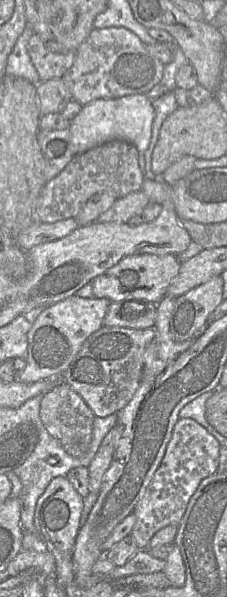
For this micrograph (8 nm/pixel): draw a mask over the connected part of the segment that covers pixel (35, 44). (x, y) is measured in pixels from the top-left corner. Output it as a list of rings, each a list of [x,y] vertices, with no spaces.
[[[35,33],[28,41],[27,50],[42,82],[61,78],[72,66],[76,56],[76,51],[66,53],[50,51]]]

